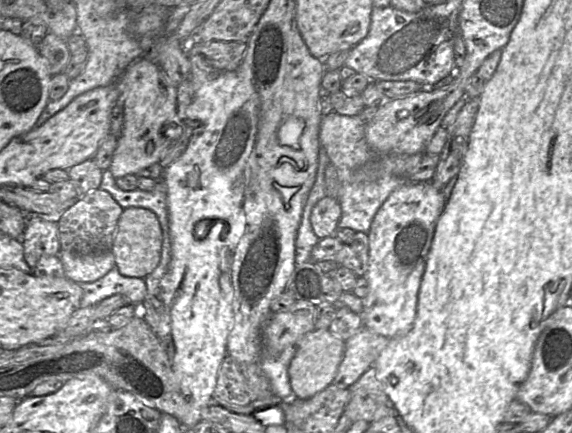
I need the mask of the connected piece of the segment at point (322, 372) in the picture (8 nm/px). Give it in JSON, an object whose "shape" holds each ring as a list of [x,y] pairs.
{"shape":[[[315,329],[303,336],[295,347],[295,355],[288,367],[289,381],[294,397],[306,400],[332,384],[344,357],[345,341],[329,329]]]}

